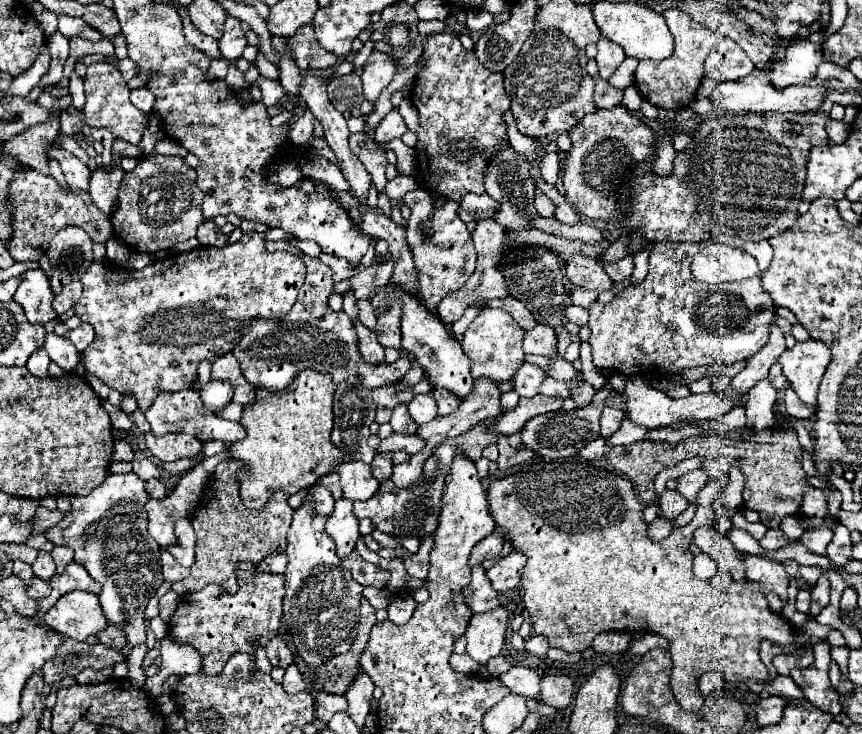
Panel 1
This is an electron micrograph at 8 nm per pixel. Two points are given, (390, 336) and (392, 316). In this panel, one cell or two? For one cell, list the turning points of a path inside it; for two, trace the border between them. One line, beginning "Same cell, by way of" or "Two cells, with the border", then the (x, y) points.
Same cell, by way of (386, 326)

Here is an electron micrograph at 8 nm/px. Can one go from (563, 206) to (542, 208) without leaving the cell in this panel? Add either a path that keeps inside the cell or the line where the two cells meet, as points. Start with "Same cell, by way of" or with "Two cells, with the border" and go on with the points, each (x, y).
Two cells, with the border (536, 189), (542, 190), (553, 201), (553, 204), (555, 204), (556, 212), (554, 217)

